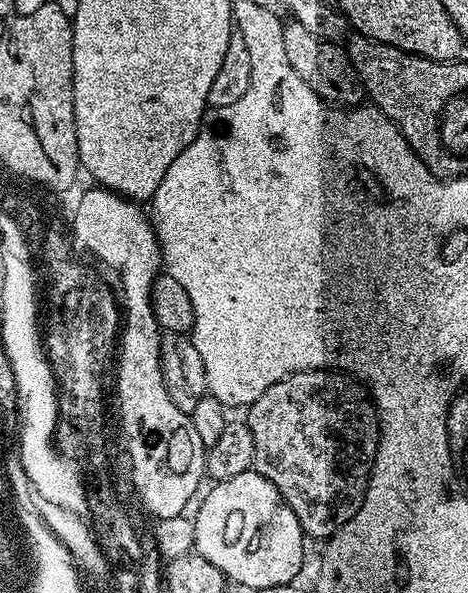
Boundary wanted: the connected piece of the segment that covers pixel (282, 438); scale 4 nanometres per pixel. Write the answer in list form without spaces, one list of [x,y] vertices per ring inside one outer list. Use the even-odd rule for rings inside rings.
[[[310,368],[308,372],[292,372],[281,382],[271,384],[269,390],[265,390],[261,394],[261,398],[257,398],[252,404],[246,405],[246,412],[245,423],[249,434],[253,434],[254,471],[260,472],[269,482],[273,482],[273,486],[277,486],[283,503],[291,507],[293,514],[297,514],[297,522],[301,526],[304,537],[311,539],[312,536],[313,539],[323,542],[334,536],[340,528],[344,528],[355,517],[357,510],[363,505],[363,499],[367,493],[367,484],[371,480],[371,472],[375,466],[375,455],[381,439],[378,434],[377,418],[373,414],[373,408],[368,407],[366,402],[359,402],[359,395],[355,389],[353,378],[346,372],[326,368]]]

